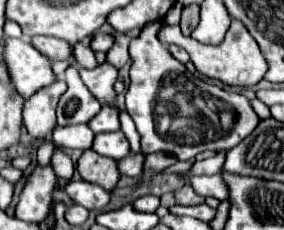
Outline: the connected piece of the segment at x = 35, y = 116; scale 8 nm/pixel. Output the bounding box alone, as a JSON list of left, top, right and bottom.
[24,81,66,139]

